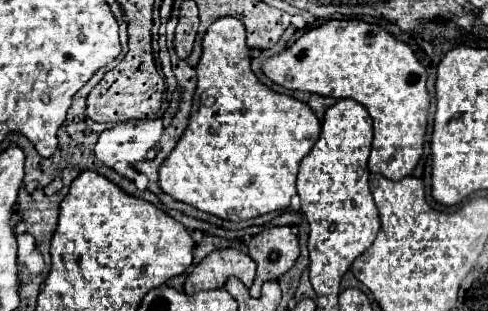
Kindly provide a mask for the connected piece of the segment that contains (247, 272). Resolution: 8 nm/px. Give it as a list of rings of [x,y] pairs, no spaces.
[[[235,248],[215,250],[207,258],[201,260],[201,264],[195,266],[195,270],[189,274],[185,292],[197,294],[203,290],[215,290],[223,288],[227,278],[239,278],[247,288],[253,284],[255,278],[255,262],[249,254],[239,252]]]

